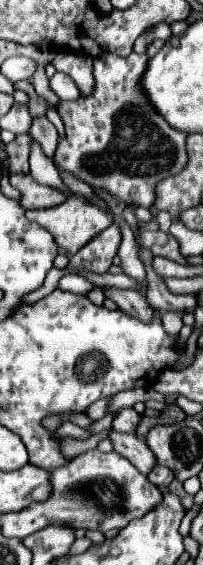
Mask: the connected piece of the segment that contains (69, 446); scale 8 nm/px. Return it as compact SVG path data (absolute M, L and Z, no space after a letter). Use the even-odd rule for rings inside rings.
M104 431L102 435L96 435L94 439L86 439L86 441L80 441L80 439L72 439L72 437L64 437L64 439L60 441L60 449L62 449L62 455L64 455L68 461L72 461L72 459L74 459L74 457L78 457L80 453L94 449L94 447L96 447L96 443L98 443L100 439L104 439L104 437L106 437L106 433L108 433L108 431Z

